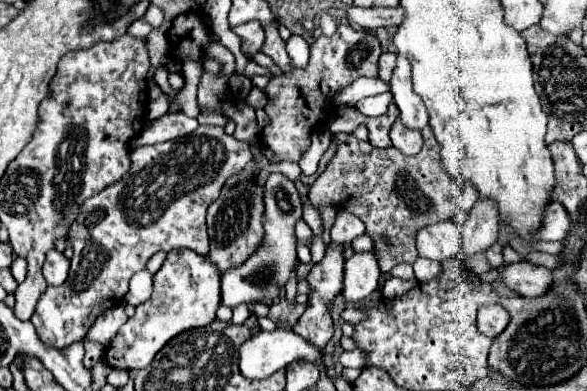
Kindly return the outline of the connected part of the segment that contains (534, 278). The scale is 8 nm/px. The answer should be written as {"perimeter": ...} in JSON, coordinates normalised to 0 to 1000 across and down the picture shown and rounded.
{"perimeter":[[[899,668],[872,673],[852,688],[852,698],[859,724],[889,760],[923,760],[937,744],[944,724],[944,703],[937,688],[906,678]]]}

